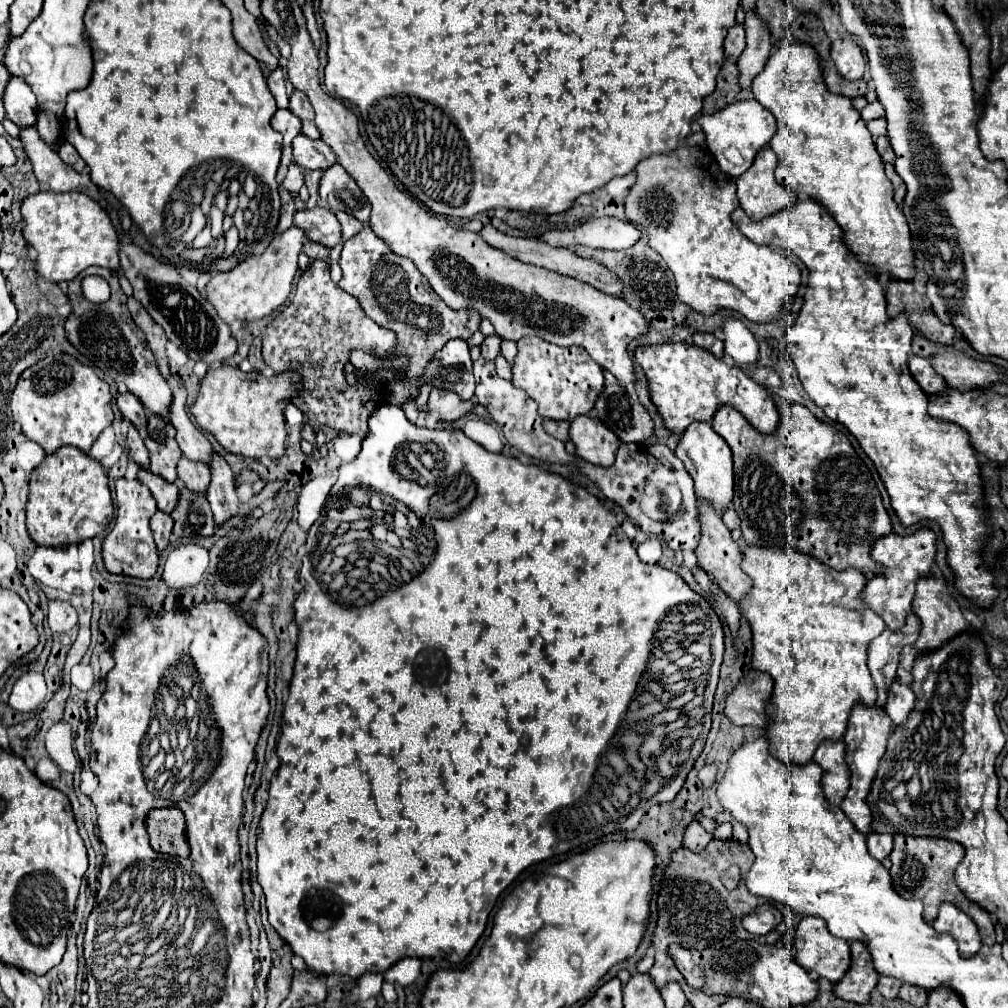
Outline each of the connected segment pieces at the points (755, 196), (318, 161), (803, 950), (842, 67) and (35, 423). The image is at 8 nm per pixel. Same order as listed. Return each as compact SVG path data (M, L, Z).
M765 145L757 153L753 165L741 177L737 177L737 199L753 221L783 211L797 199L793 191L777 183L775 167L777 155L769 145Z
M299 133L293 139L293 161L305 169L325 169L337 163L337 155L331 151L323 139L309 139Z
M811 915L811 917L803 917L801 923L797 925L795 959L805 971L817 973L819 977L825 977L825 979L837 983L849 969L851 953L849 953L849 943L845 939L837 939L835 935L831 935L829 929L825 927L825 921L821 917Z
M835 39L831 43L831 57L835 59L838 73L845 79L855 81L863 78L866 58L853 39Z
M67 353L49 355L21 375L11 393L11 411L13 421L21 425L23 435L39 443L45 453L53 453L63 445L87 453L99 433L113 421L109 385L99 379L91 367Z

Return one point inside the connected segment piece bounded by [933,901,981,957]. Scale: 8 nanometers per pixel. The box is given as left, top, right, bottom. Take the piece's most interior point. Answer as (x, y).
(951, 919)

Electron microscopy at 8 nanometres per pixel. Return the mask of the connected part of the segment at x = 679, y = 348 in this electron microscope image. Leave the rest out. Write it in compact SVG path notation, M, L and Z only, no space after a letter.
M673 341L645 345L635 349L635 361L647 377L651 401L655 403L665 427L675 435L681 435L693 421L711 421L715 409L723 403L741 411L761 433L773 433L779 425L779 411L767 389L745 375L741 367L729 365L725 359L709 355L705 349Z

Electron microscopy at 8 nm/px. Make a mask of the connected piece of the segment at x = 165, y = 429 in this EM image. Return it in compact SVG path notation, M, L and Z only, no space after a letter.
M149 415L147 419L147 431L143 433L145 445L151 453L151 465L149 469L155 475L165 477L169 483L177 481L177 459L181 457L181 449L175 441L175 427L165 421L161 415Z

